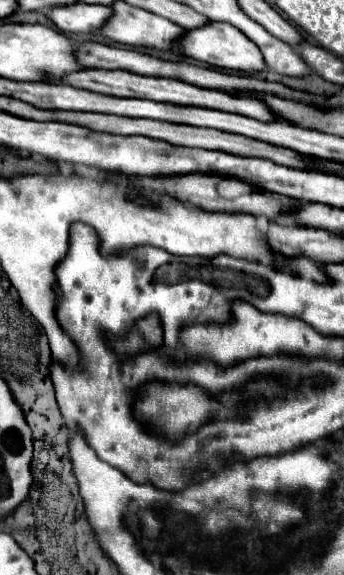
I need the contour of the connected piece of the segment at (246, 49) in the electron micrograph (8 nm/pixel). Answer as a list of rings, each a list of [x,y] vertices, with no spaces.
[[[211,22],[205,28],[189,30],[187,36],[183,36],[183,42],[177,44],[179,52],[185,56],[191,56],[195,60],[207,62],[217,68],[227,68],[227,70],[243,70],[243,72],[263,72],[267,70],[267,64],[263,60],[263,54],[259,52],[257,44],[251,42],[243,32],[235,30],[231,24],[225,22]]]

